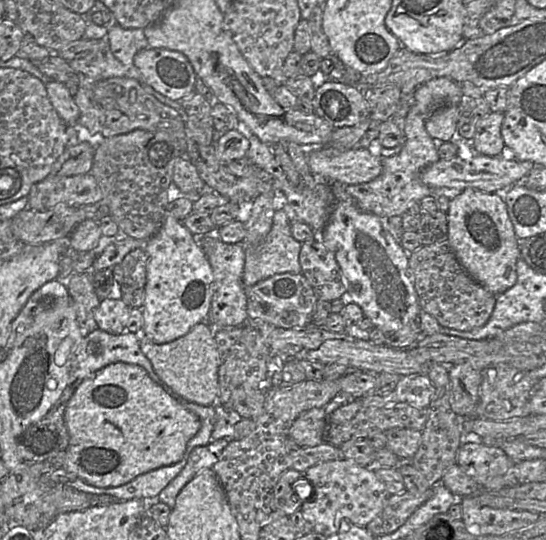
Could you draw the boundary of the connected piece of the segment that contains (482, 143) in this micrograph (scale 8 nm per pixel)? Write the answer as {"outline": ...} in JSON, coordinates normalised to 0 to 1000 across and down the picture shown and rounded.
{"outline":[[[897,207],[874,226],[866,272],[877,285],[892,289],[927,285],[927,270],[918,250],[921,220],[921,209]]]}

